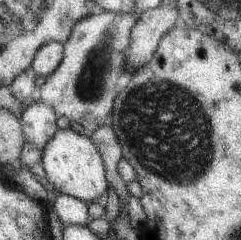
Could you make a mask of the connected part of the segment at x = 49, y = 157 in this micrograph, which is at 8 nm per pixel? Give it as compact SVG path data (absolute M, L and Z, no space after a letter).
M57 129L41 148L41 163L45 172L44 183L60 194L65 194L89 204L104 199L107 178L102 157L97 146L87 134L81 135L74 130Z

